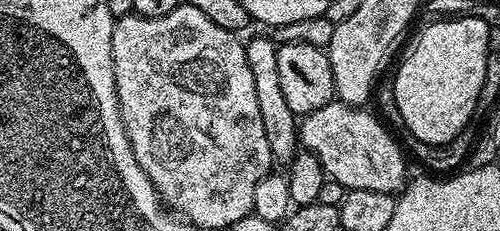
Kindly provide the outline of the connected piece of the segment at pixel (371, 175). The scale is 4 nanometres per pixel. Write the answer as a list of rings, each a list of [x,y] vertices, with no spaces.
[[[338,99],[306,114],[298,122],[299,140],[308,153],[317,155],[324,174],[343,185],[344,190],[385,192],[394,194],[408,180],[407,161],[391,133],[363,107],[346,105]]]

